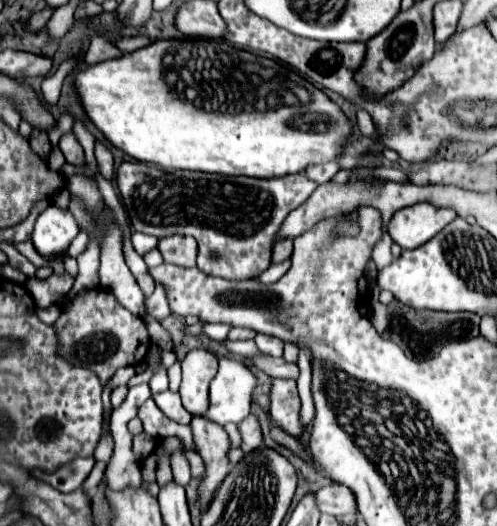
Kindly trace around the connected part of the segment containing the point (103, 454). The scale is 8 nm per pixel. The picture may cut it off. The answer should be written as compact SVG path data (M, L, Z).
M110 435L108 437L102 437L100 443L98 443L98 447L96 447L96 451L94 451L96 461L108 461L110 455L112 455L112 447L114 447L112 437Z

